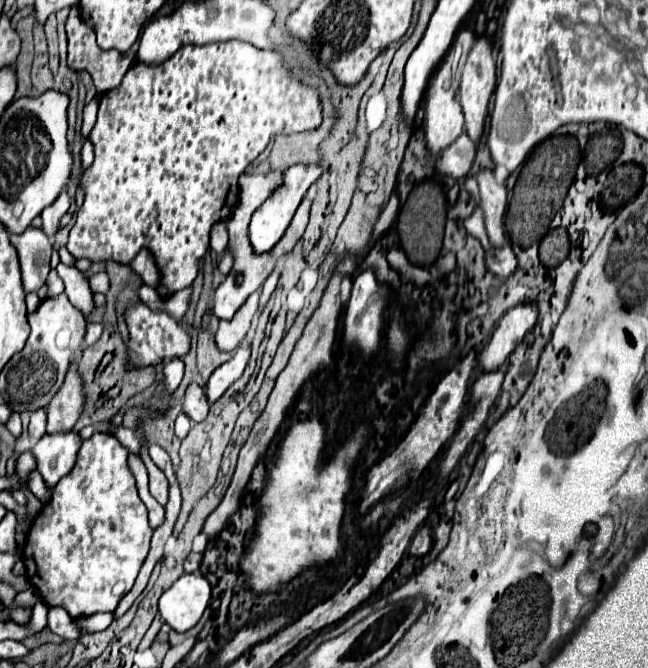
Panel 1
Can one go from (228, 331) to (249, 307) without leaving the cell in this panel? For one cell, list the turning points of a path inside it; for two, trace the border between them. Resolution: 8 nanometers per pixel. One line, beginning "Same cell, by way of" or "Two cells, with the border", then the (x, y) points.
Same cell, by way of (241, 322)

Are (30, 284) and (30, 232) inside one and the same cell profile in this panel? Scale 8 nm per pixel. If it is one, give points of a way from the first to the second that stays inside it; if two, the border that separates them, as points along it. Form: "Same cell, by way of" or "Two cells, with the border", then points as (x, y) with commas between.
Same cell, by way of (29, 258)

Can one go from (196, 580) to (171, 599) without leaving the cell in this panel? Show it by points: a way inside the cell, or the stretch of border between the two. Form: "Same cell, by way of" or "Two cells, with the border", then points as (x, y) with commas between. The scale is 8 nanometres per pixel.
Same cell, by way of (184, 591)

